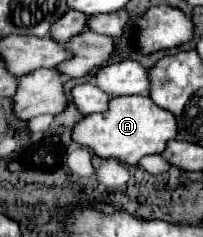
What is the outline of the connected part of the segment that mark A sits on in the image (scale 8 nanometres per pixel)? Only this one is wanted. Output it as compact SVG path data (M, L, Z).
M117 96L109 102L109 110L85 116L73 128L73 140L91 148L101 158L115 158L123 164L137 166L147 154L161 154L167 142L177 138L175 116L159 108L149 96Z

